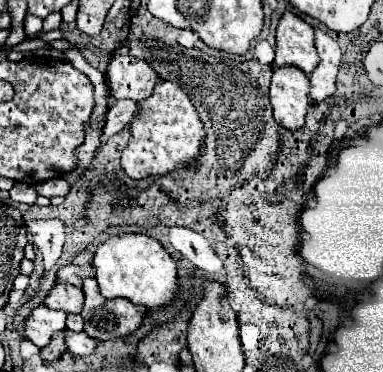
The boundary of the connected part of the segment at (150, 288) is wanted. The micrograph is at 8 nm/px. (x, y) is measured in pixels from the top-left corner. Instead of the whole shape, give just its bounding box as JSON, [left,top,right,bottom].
[94,234,176,310]

